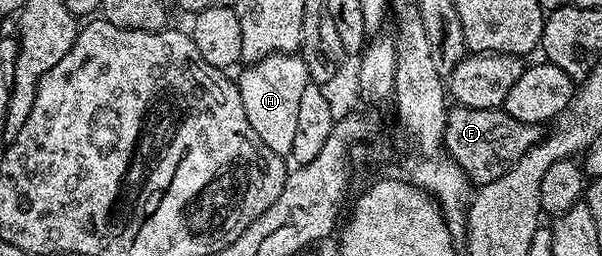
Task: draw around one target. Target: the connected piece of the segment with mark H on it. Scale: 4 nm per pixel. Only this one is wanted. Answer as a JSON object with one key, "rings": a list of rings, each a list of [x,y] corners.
{"rings":[[[299,54],[267,55],[256,63],[247,64],[238,78],[242,109],[250,121],[250,129],[274,153],[282,157],[291,156],[294,149],[294,132],[298,130],[298,101],[309,83],[308,70]]]}

